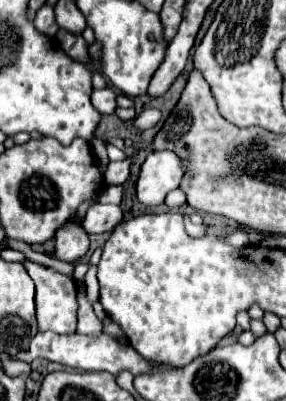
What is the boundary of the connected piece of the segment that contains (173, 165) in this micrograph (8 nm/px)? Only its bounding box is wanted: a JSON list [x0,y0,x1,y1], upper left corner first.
[136,152,184,206]

